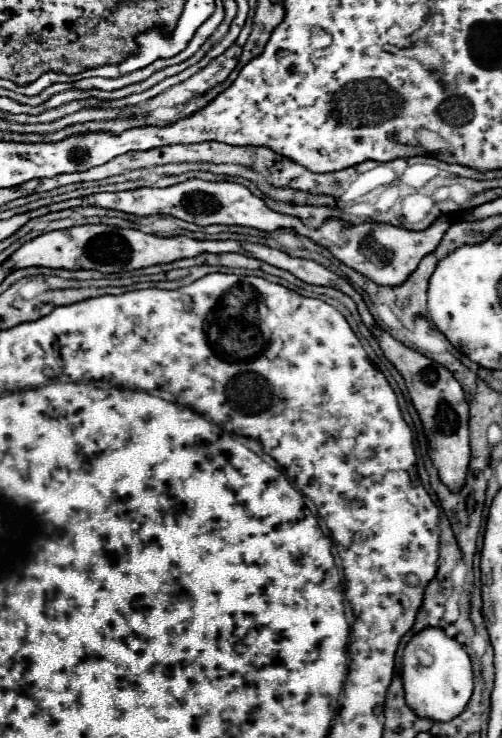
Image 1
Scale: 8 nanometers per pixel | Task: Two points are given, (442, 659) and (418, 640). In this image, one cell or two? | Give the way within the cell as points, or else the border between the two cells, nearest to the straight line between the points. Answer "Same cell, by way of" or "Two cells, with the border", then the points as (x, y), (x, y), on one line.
Same cell, by way of (421, 640)

